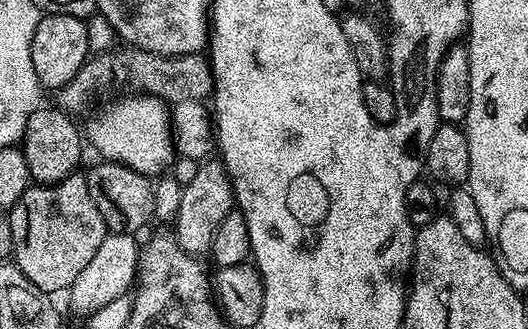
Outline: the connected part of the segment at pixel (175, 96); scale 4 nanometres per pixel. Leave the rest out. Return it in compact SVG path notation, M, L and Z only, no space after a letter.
M131 46L121 49L120 53L109 50L89 55L88 61L82 66L82 70L78 70L75 78L65 88L59 89L59 107L69 114L77 114L87 106L91 92L100 92L119 80L129 80L136 87L133 89L137 93L157 96L169 106L191 100L204 102L214 91L212 65L207 55L191 52L185 56L163 56Z

